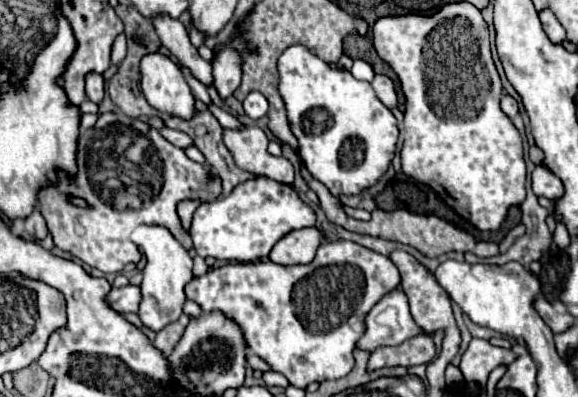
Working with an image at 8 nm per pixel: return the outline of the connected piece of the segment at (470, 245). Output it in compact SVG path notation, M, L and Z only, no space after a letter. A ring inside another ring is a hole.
M302 169L302 175L304 179L308 181L310 189L316 191L316 195L320 197L320 207L324 209L326 217L348 229L348 231L354 231L354 233L362 233L362 235L370 235L370 237L382 237L382 239L388 239L388 241L398 241L398 243L404 243L404 245L410 245L414 249L418 249L422 255L426 257L440 257L448 251L470 251L478 257L492 257L498 253L498 245L496 243L488 243L488 241L476 241L470 233L454 227L452 223L436 217L436 215L414 215L414 213L408 213L406 209L398 209L398 211L382 211L382 209L374 209L372 211L372 219L370 221L356 221L352 217L348 217L340 207L338 207L338 197L330 195L330 191L316 179L310 177L310 173L306 169Z

